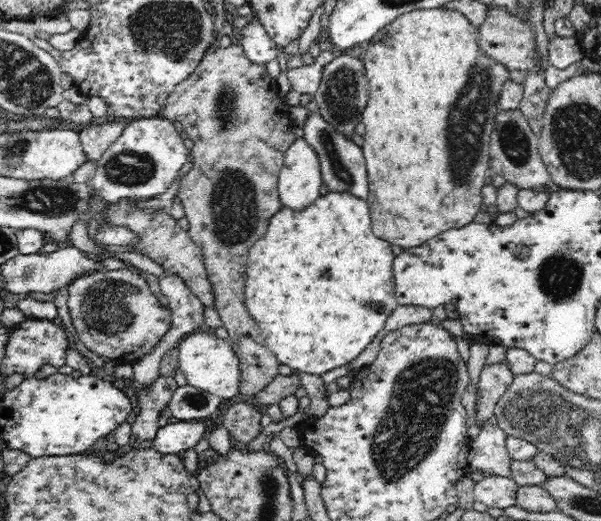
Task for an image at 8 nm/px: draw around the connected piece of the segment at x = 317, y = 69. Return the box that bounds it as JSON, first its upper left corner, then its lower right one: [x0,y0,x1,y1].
[286,46,334,95]

